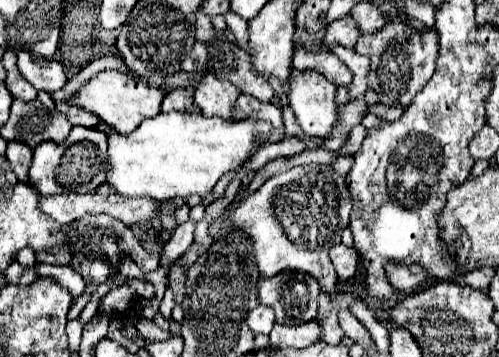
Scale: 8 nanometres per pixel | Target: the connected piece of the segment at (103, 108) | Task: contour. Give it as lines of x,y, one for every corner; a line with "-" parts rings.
106,70
106,72
94,74
88,84
84,84
74,96
68,98
68,102
88,110
90,114
96,114
102,122
106,122
116,132
130,134
132,130
136,130
136,126
140,126
144,118
152,118
160,114
160,104
164,94
166,94
164,90
150,88
126,74
120,74
116,70

